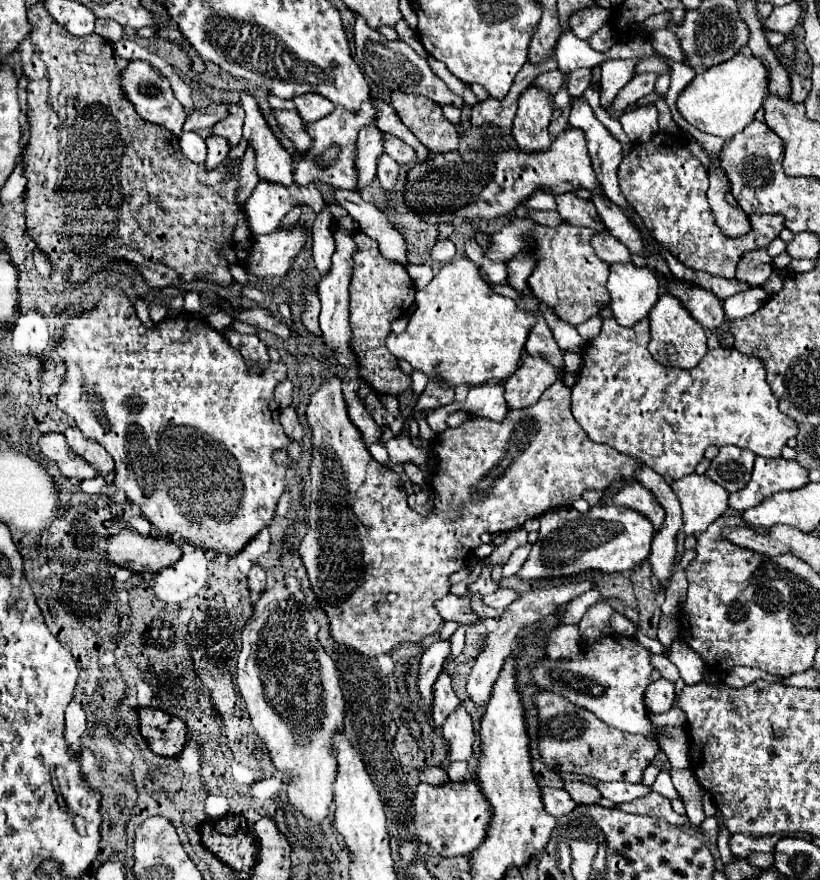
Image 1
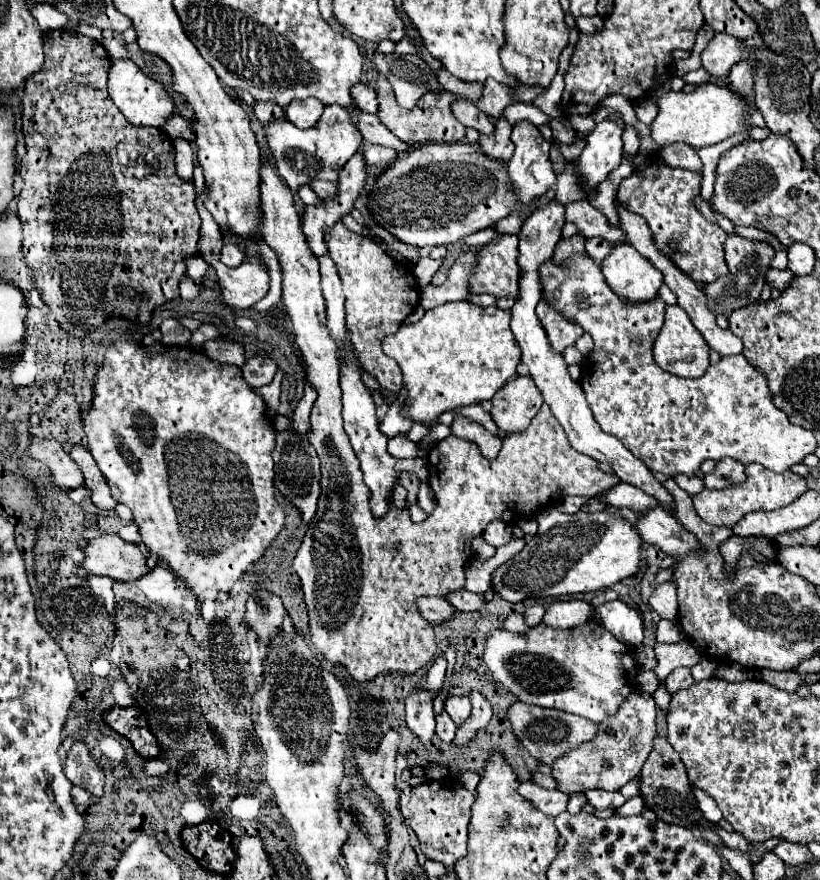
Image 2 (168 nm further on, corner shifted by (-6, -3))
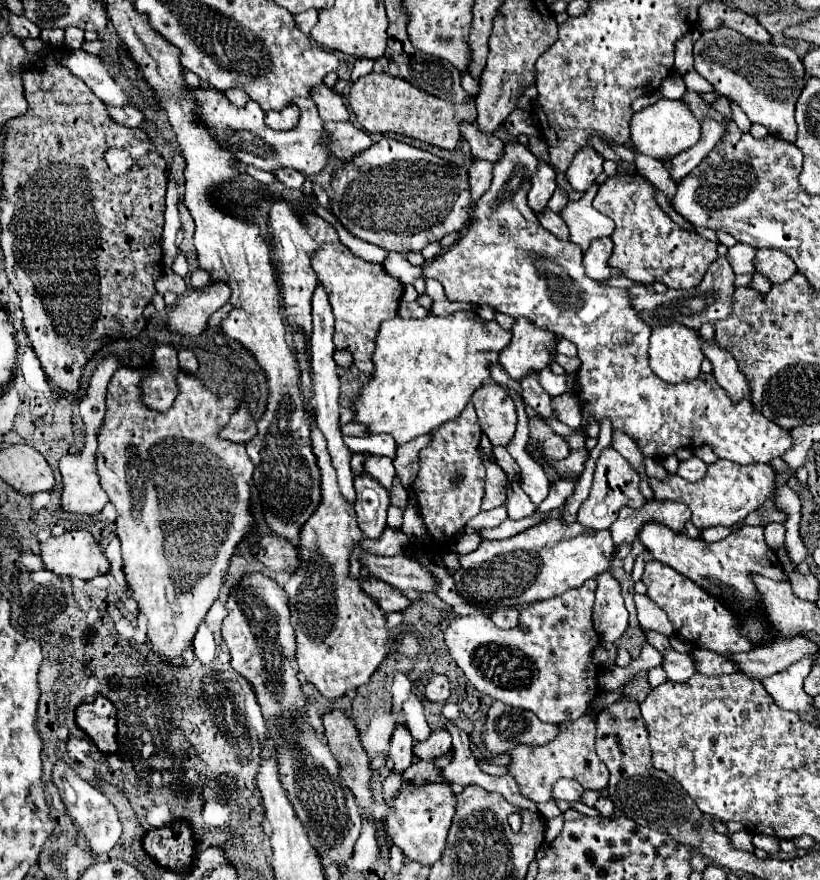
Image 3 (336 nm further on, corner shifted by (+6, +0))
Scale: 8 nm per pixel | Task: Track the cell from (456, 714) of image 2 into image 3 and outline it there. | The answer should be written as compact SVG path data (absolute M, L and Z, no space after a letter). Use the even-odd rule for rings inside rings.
M434 676L428 686L426 686L426 698L430 702L438 702L438 704L444 704L448 698L450 698L450 682L446 676Z

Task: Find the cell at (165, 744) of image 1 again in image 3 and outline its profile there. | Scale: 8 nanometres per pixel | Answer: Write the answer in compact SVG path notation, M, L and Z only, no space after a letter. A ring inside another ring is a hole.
M98 696L94 702L80 704L76 708L76 724L106 754L114 754L118 750L116 722L116 708L104 696Z

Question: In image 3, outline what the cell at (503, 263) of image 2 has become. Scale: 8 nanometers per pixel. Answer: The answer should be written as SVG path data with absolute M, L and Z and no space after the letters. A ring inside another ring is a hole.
M518 140L504 142L502 160L494 166L494 178L486 194L476 200L474 220L460 236L456 246L450 246L442 252L436 260L426 266L412 266L404 254L386 252L384 268L390 276L398 278L402 284L412 284L416 276L436 278L442 282L446 298L454 302L468 302L468 304L490 304L494 310L510 314L514 318L526 316L534 324L554 332L560 338L568 338L578 348L580 370L576 372L576 380L580 386L578 400L582 418L594 416L600 424L604 418L612 422L614 430L628 434L642 452L652 460L662 460L674 456L680 448L702 448L710 446L718 458L726 458L738 464L756 464L764 462L770 464L774 458L782 458L782 452L790 450L794 438L790 430L766 420L760 412L752 408L750 400L730 400L712 374L700 372L698 378L690 382L670 384L660 380L652 368L648 366L648 338L650 326L638 316L632 306L630 294L624 288L612 288L604 282L590 280L584 274L582 266L582 248L570 240L558 240L554 234L546 232L530 206L526 204L526 196L530 190L530 178L538 170L538 158L530 152L528 146L520 144Z

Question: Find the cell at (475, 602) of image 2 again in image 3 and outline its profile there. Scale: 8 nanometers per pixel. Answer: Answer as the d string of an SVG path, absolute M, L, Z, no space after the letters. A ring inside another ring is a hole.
M362 554L360 562L368 566L368 570L374 572L376 578L400 588L406 594L416 596L422 592L436 592L438 588L438 578L418 560L410 560L404 554L392 558Z

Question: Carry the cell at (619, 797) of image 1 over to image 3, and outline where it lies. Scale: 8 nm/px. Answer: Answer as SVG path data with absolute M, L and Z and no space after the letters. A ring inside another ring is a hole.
M558 780L554 784L554 798L566 800L566 802L578 802L584 796L584 788L574 780Z

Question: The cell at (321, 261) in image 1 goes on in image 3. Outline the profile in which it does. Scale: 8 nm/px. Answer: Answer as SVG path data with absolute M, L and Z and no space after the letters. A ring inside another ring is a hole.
M318 284L318 288L314 290L312 296L312 336L310 336L310 350L312 350L312 372L314 372L314 396L310 400L312 410L316 414L318 420L318 428L324 432L326 440L328 440L328 452L332 456L332 466L338 472L338 486L344 494L344 498L348 502L354 502L354 474L350 472L350 460L352 460L352 452L348 450L348 446L344 444L344 436L340 432L340 404L338 404L338 392L340 392L340 382L338 382L338 366L334 362L334 342L332 342L332 334L334 334L334 316L330 312L330 302L326 296L326 290L322 288L322 284Z

